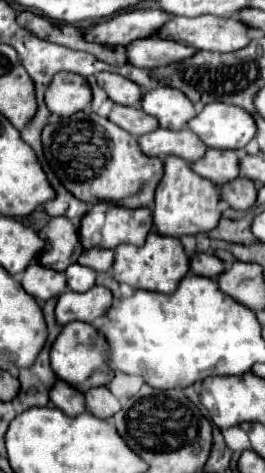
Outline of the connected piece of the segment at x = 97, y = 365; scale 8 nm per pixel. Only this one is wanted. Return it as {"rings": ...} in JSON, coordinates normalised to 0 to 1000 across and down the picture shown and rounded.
{"rings":[[[272,681],[234,693],[189,736],[189,774],[226,803],[309,829],[355,816],[392,816],[430,799],[430,786],[400,774],[400,723],[362,693],[325,681]]]}

